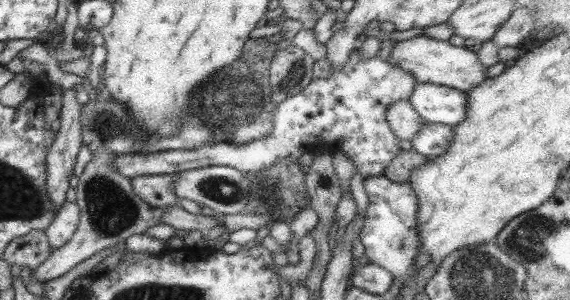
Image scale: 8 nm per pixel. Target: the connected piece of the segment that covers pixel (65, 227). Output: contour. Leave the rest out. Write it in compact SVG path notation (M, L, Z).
M64 201L53 217L53 221L44 230L52 250L61 248L71 238L78 222L79 206L73 201Z

